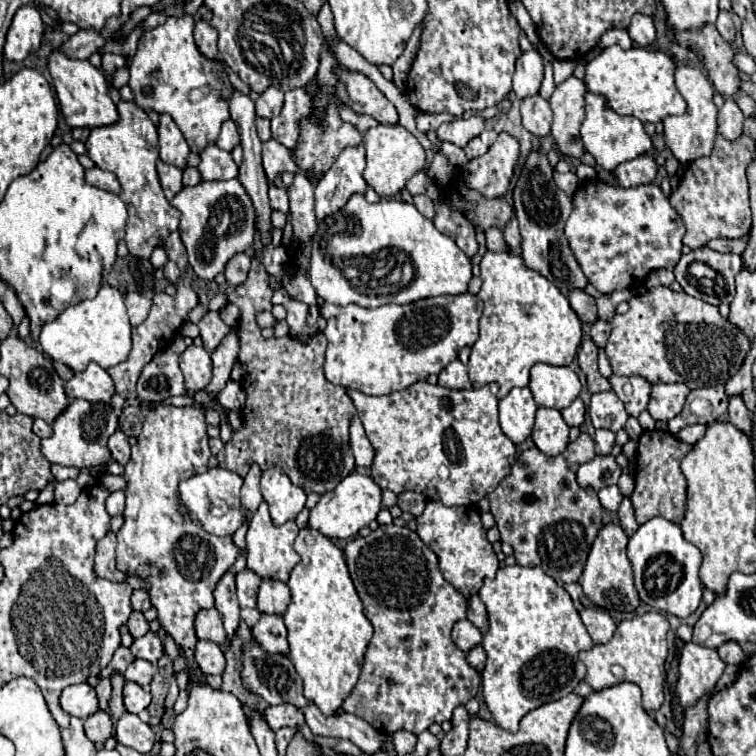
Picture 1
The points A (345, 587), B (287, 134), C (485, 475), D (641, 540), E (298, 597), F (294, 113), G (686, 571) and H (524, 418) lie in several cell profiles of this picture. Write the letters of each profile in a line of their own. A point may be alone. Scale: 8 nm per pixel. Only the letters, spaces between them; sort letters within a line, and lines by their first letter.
A E
B F
C
D G
H

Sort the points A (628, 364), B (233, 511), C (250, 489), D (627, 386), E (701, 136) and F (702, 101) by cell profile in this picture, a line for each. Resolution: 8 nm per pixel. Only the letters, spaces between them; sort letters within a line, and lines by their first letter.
A
B
C
D
E F

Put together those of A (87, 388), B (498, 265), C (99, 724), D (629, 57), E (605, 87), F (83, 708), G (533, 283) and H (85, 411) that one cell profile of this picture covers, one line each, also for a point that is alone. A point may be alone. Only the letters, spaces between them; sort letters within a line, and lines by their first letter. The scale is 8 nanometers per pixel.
A
B G
C
D E
F
H

